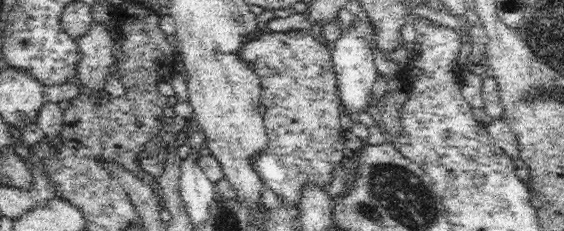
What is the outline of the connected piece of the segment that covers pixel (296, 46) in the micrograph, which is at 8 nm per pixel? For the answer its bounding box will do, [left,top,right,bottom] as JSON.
[241,30,344,209]

